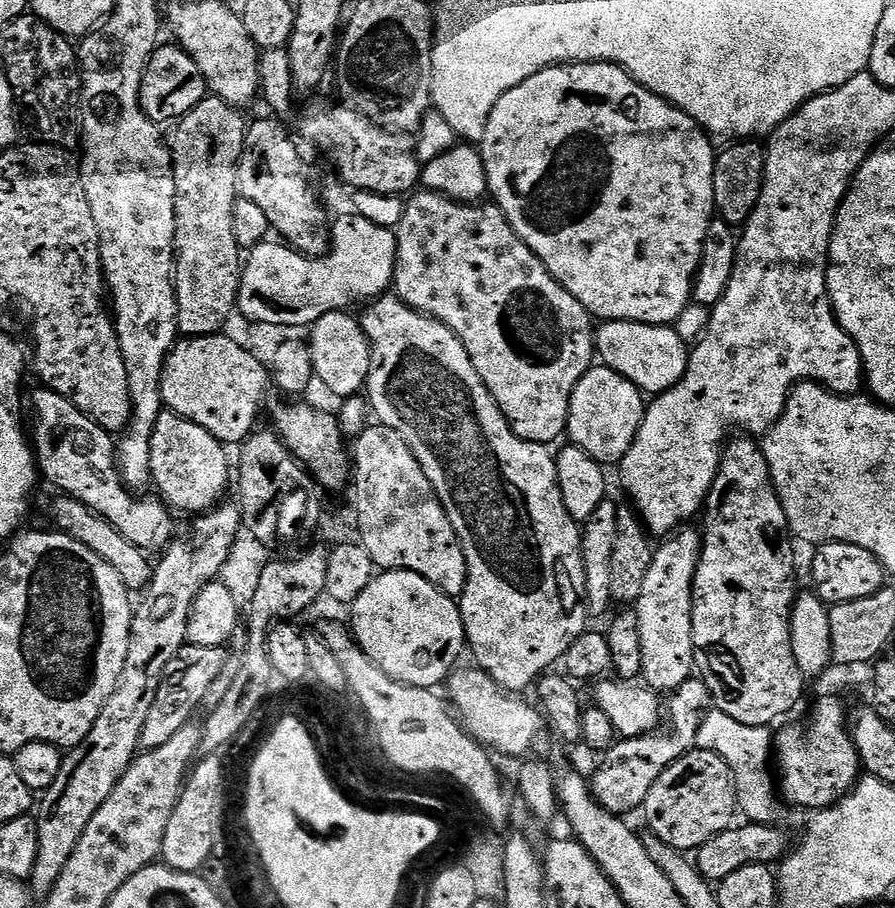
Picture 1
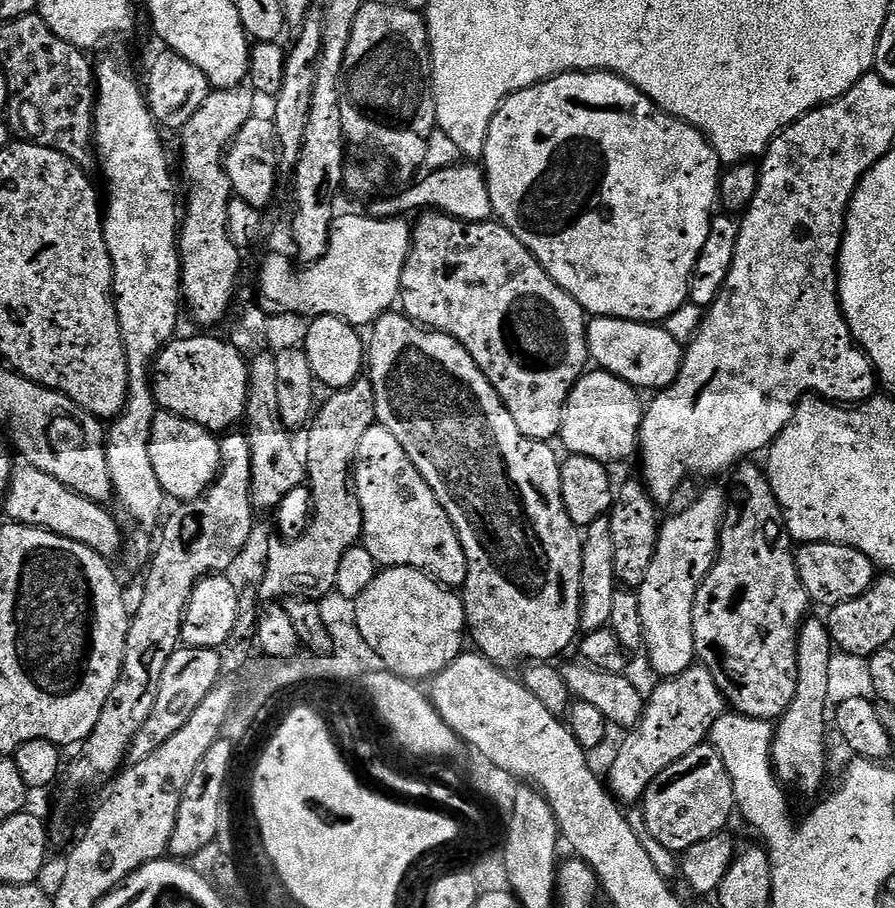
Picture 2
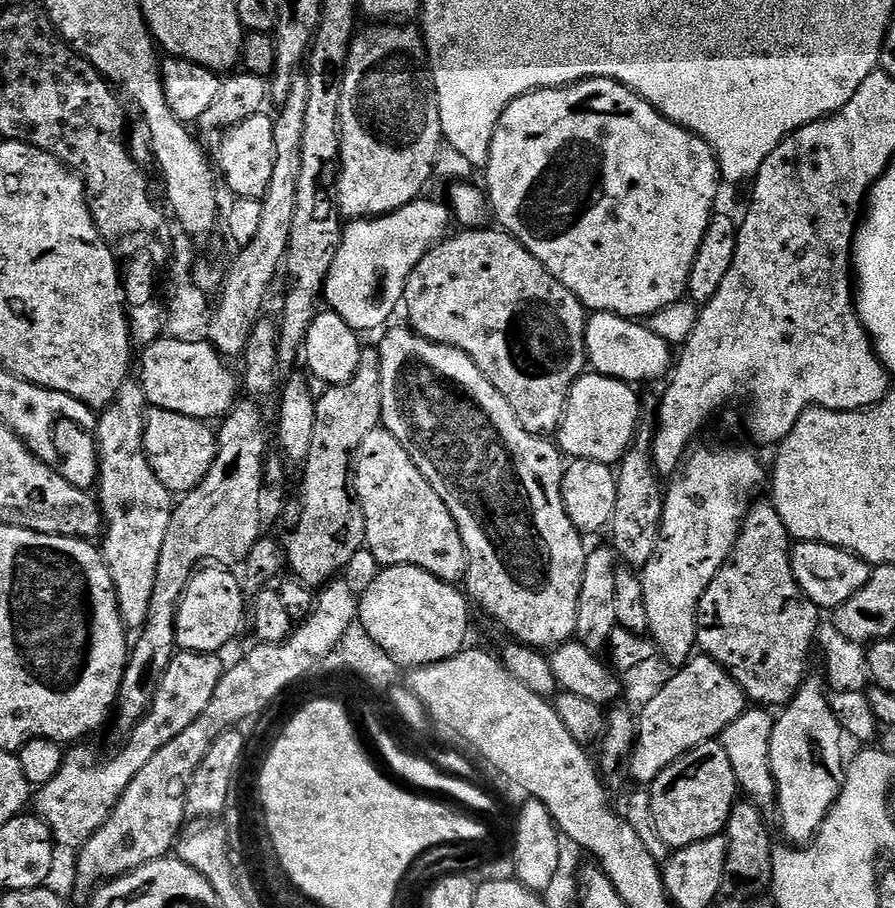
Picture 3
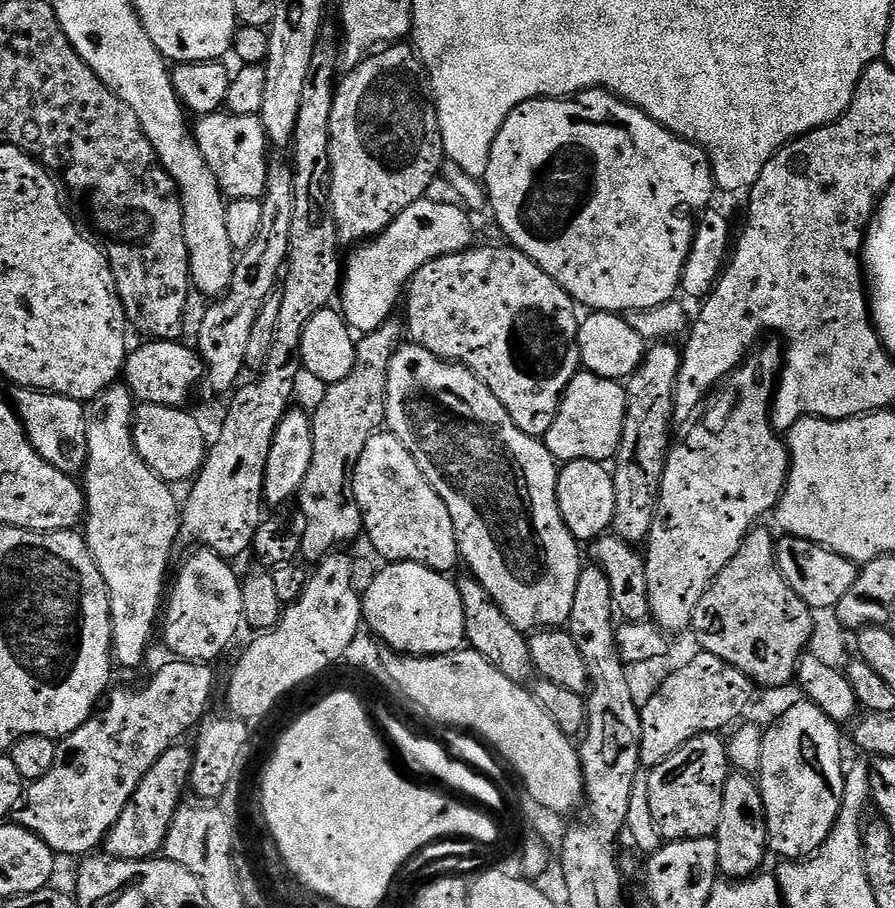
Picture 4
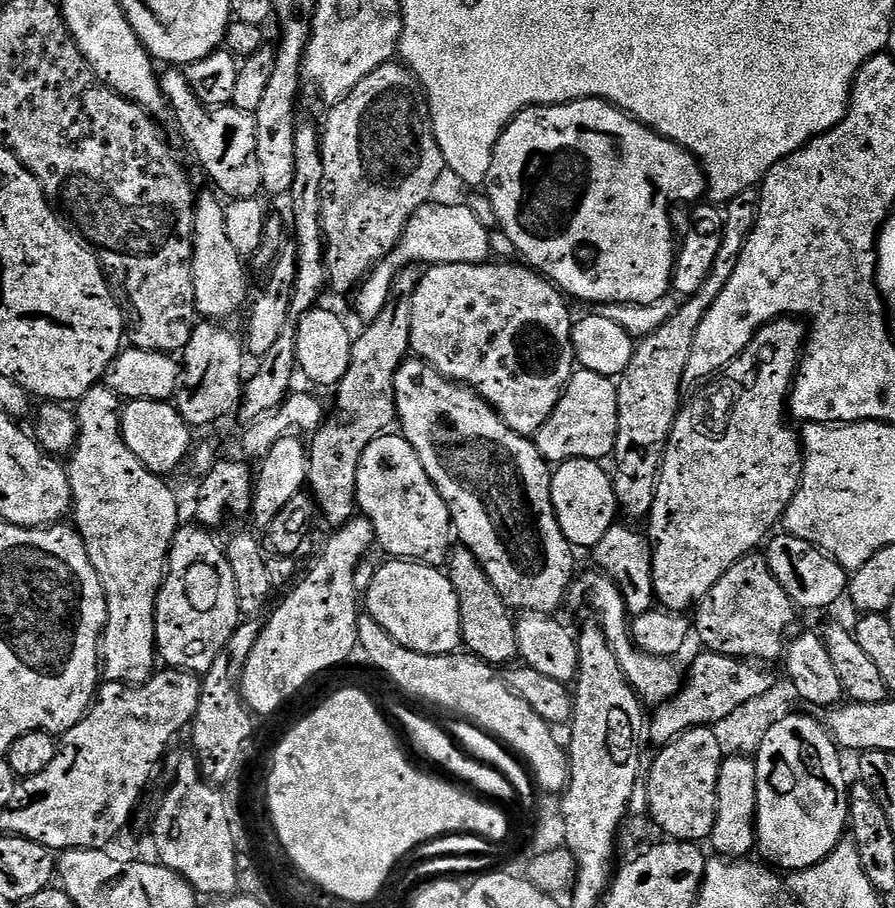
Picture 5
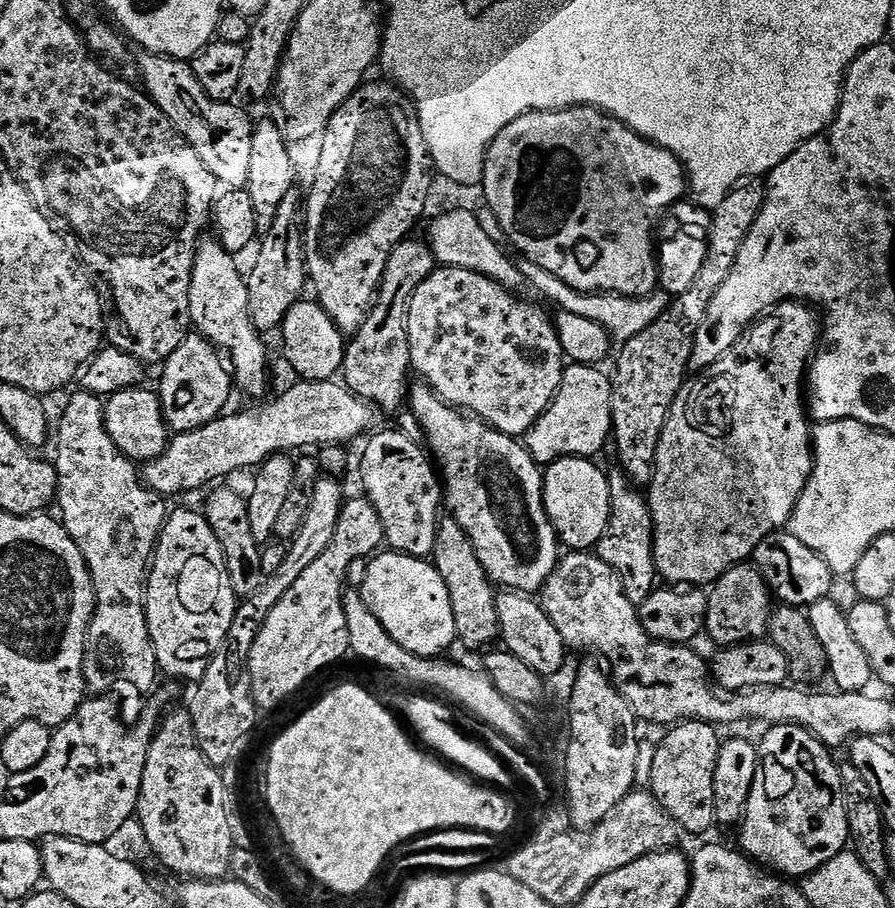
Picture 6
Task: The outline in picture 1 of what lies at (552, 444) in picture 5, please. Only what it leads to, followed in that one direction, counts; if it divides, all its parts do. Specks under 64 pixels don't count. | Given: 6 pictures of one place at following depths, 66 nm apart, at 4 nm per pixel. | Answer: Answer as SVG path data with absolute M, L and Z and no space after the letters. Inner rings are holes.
M593 366L580 379L572 395L572 401L568 407L567 435L569 437L572 436L571 443L575 447L583 448L586 454L590 454L595 460L599 460L601 465L619 465L620 459L630 450L630 446L638 434L640 424L644 420L645 407L645 397L642 395L640 389L635 388L629 380L622 378L617 372L609 368Z

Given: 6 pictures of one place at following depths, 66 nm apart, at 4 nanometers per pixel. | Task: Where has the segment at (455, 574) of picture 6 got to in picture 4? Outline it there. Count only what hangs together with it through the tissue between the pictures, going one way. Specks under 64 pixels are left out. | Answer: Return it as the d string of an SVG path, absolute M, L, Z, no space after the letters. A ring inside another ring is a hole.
M464 574L458 580L458 587L464 607L464 639L467 647L482 654L486 662L495 666L498 674L506 674L506 678L510 678L515 684L531 685L537 671L534 658L530 654L529 637L519 632L514 622L510 622L510 618L506 618L506 614L498 610L490 594L486 594L486 590L470 574Z

